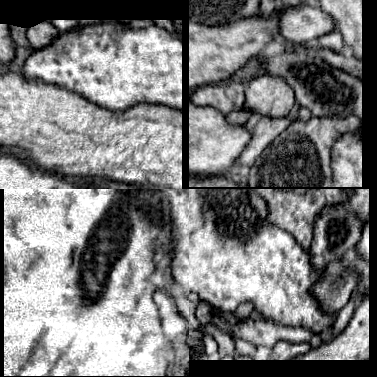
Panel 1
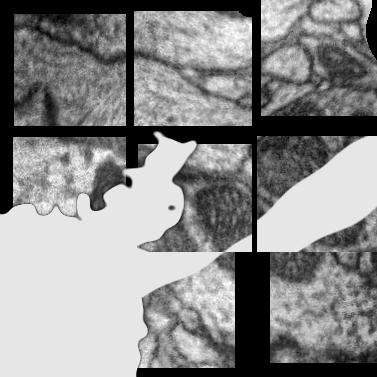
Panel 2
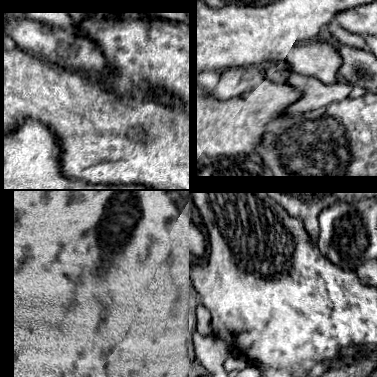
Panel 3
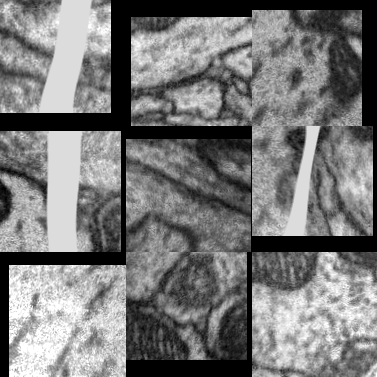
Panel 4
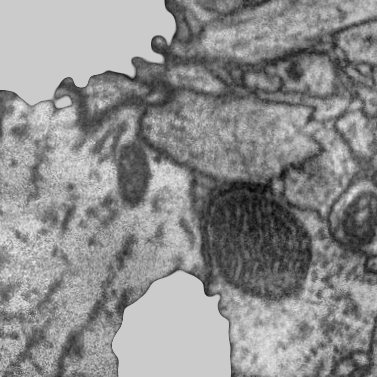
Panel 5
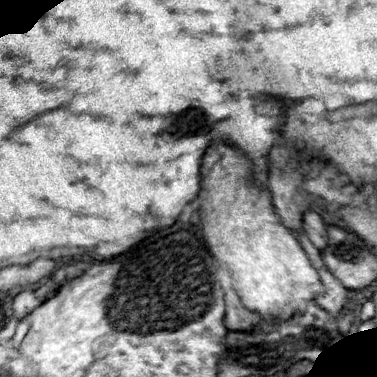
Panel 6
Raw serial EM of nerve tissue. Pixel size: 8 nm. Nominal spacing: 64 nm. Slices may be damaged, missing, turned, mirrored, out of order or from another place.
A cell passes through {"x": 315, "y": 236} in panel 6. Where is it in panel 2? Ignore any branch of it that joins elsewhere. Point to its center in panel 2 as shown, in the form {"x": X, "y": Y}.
{"x": 232, "y": 87}

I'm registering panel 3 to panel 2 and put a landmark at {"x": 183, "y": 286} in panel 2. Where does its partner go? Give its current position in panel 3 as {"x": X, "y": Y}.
{"x": 200, "y": 276}

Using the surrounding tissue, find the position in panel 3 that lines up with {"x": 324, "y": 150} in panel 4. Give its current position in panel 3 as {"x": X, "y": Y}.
{"x": 207, "y": 291}

